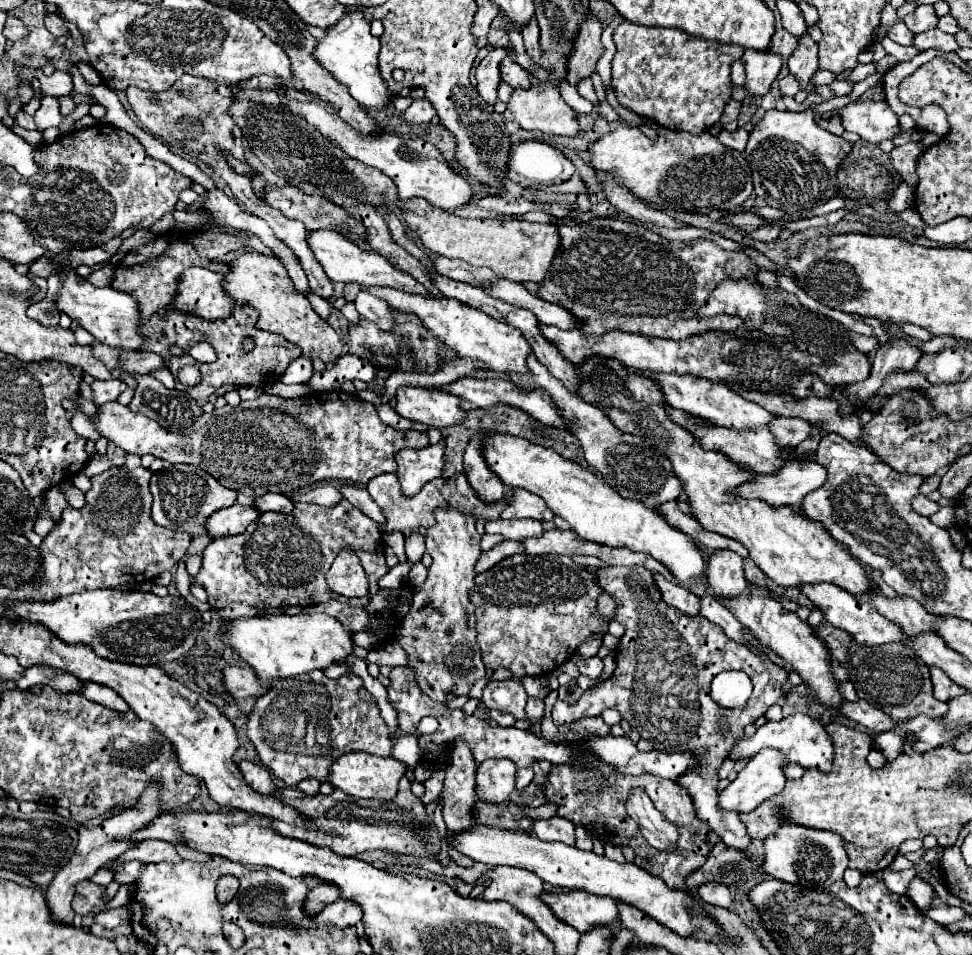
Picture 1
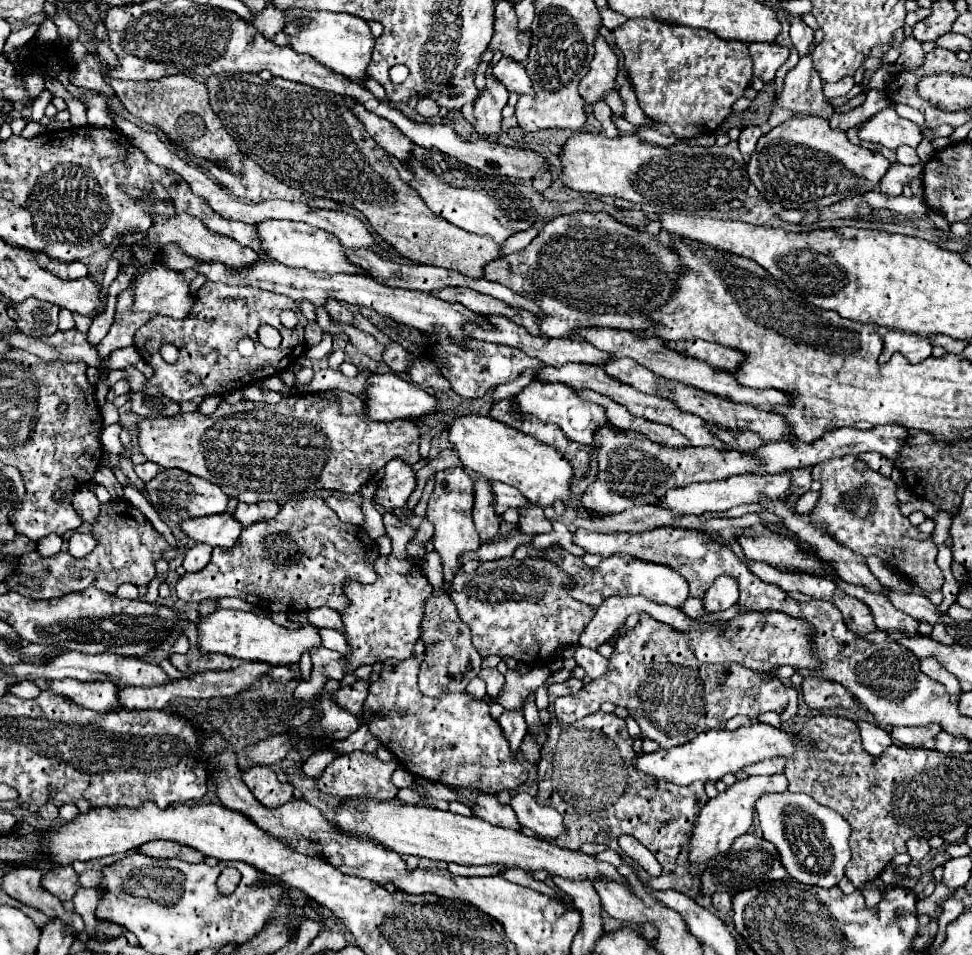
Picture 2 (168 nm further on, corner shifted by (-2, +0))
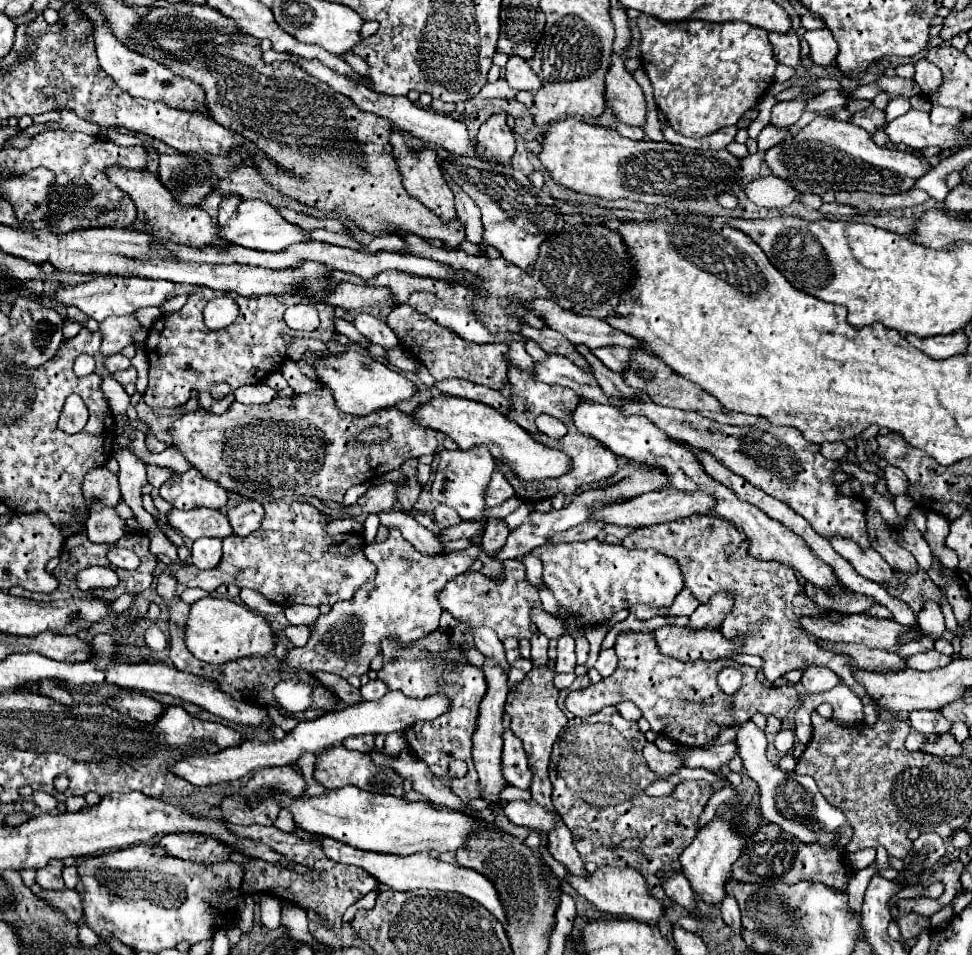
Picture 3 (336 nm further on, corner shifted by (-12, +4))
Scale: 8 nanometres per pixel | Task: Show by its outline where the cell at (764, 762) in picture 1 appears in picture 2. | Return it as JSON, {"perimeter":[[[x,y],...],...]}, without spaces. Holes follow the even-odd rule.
{"perimeter":[[[784,773],[764,775],[764,777],[746,777],[742,781],[736,781],[732,787],[728,787],[718,797],[710,799],[706,803],[706,807],[702,807],[702,811],[698,813],[698,819],[692,829],[690,851],[688,851],[688,861],[690,861],[688,871],[692,875],[696,875],[696,871],[702,873],[706,869],[706,863],[714,855],[728,851],[730,845],[750,829],[752,819],[754,819],[754,805],[760,795],[770,793],[770,791],[786,791],[786,787],[788,787],[788,781],[786,781]]]}

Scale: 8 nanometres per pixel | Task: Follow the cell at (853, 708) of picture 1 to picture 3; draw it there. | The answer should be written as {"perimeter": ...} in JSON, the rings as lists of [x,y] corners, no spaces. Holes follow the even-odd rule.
{"perimeter":[[[808,667],[800,683],[808,693],[824,693],[834,689],[840,683],[840,677],[826,667]]]}

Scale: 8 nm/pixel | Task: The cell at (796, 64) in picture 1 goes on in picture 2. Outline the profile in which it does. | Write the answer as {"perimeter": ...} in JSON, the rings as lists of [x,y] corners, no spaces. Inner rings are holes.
{"perimeter":[[[806,55],[784,77],[784,89],[776,97],[776,105],[800,115],[816,115],[828,119],[834,107],[822,93],[822,79],[812,67],[812,57]]]}

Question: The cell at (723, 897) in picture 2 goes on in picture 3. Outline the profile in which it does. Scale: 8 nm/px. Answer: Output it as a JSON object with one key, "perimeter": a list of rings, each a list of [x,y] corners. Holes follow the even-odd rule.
{"perimeter":[[[726,895],[720,903],[720,915],[722,919],[734,929],[734,931],[740,931],[742,927],[742,921],[740,921],[740,909],[738,909],[738,903],[732,895]]]}

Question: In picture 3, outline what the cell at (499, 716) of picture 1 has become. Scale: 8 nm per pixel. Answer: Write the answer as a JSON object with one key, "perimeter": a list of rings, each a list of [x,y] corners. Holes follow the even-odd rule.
{"perimeter":[[[506,729],[504,731],[504,751],[502,751],[502,773],[504,779],[520,789],[528,789],[532,781],[532,773],[526,761],[526,753],[522,749],[522,741]]]}

